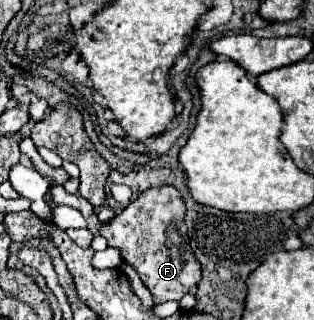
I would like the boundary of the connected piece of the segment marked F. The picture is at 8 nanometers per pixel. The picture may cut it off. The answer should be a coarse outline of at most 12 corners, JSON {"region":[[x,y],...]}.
{"region":[[179,189],[139,193],[101,229],[155,297],[201,281]]}

